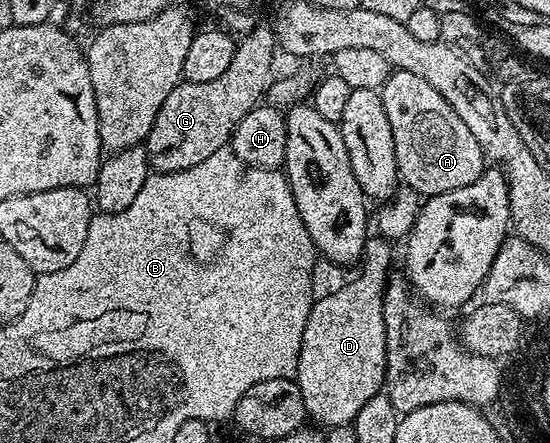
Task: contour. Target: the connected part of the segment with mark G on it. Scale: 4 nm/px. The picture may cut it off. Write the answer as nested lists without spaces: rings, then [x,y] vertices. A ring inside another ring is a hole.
[[[269,23],[260,24],[237,41],[233,61],[221,77],[209,82],[183,80],[170,90],[144,143],[149,167],[155,173],[190,169],[227,147],[244,116],[267,95],[274,81],[271,70],[275,52],[278,52],[275,29]]]

